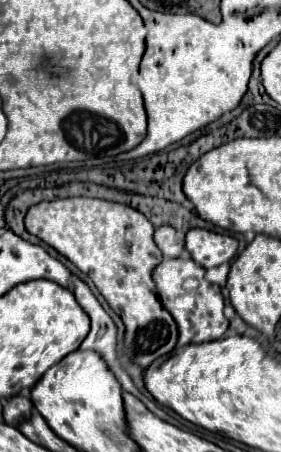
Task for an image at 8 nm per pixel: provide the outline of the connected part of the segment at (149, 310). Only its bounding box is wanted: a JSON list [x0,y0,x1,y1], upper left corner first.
[24,197,178,367]

